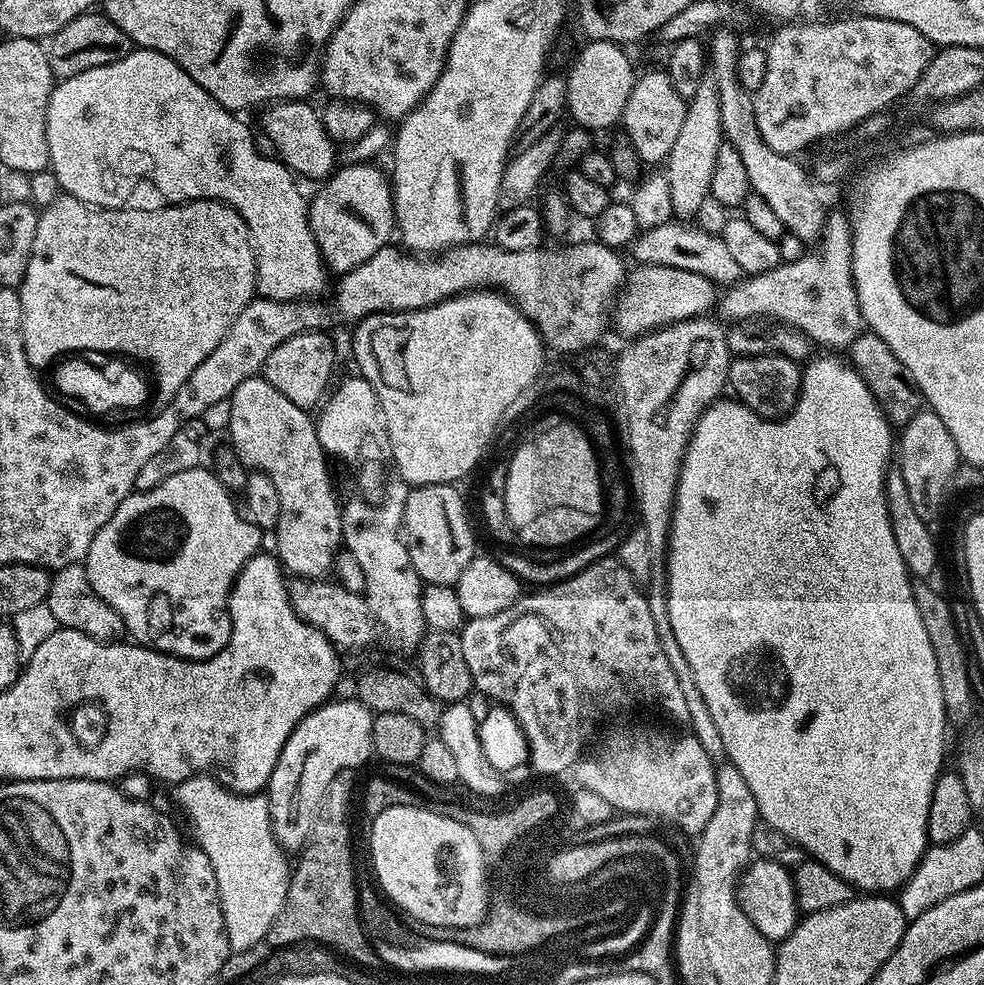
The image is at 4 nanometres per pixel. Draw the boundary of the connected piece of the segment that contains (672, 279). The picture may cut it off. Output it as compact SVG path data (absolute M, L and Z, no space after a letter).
M653 264L637 265L627 273L621 287L620 295L616 298L612 308L612 324L627 338L642 336L656 328L668 324L675 324L678 320L693 319L707 315L711 307L715 307L718 290L712 280L703 278L700 274L693 274L688 270L679 270L678 267L654 266Z

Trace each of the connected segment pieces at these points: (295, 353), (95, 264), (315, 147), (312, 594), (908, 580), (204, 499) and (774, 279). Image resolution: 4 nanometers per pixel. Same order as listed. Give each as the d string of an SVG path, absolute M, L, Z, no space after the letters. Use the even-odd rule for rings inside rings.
M313 330L294 334L294 338L286 338L286 342L282 342L282 346L278 346L274 354L266 358L262 369L264 379L270 382L270 386L274 386L274 390L282 390L282 394L286 394L294 406L305 410L315 409L325 399L333 383L336 348L326 333L324 330Z
M61 194L61 195L59 195L59 196L57 196L57 198L56 198L56 200L55 200L55 202L53 202L53 204L49 204L49 205L47 205L47 207L45 207L45 208L44 208L44 209L43 209L43 211L41 211L41 212L40 212L40 213L39 213L39 218L40 218L40 221L39 221L39 222L38 222L38 230L37 230L37 231L36 231L36 233L35 233L35 234L34 234L34 246L33 246L33 247L32 247L32 253L31 253L31 254L30 254L30 258L29 258L29 259L28 259L28 265L27 265L27 266L26 266L26 274L25 274L25 275L24 275L24 280L23 280L23 282L22 282L22 283L20 283L20 287L19 287L19 289L18 289L18 291L19 291L19 293L20 293L20 301L21 301L21 302L22 302L22 342L23 342L23 343L24 343L24 349L25 349L25 350L26 350L26 358L27 358L27 359L28 359L28 361L29 361L29 362L30 362L30 366L31 366L31 367L32 367L32 368L34 368L34 369L37 369L37 370L43 370L43 368L44 368L44 367L46 367L46 366L47 366L47 364L48 364L48 363L50 363L50 364L49 364L49 365L51 365L51 364L52 364L52 363L53 363L53 362L56 362L56 361L59 361L59 360L60 360L60 359L61 359L61 358L64 358L64 357L67 357L67 356L68 356L68 355L69 355L69 354L90 354L90 353L86 353L86 352L117 352L117 354L118 354L118 355L120 355L120 356L133 356L133 358L134 358L134 359L136 359L136 360L145 360L145 362L146 362L146 363L148 363L148 364L149 364L149 366L150 366L150 367L152 367L152 372L153 372L153 374L154 374L154 375L156 375L156 386L155 386L155 382L154 382L154 388L155 388L155 391L156 391L156 388L157 388L157 390L158 390L158 391L160 391L160 401L159 401L159 403L160 403L160 404L161 404L161 405L166 405L166 404L168 404L168 403L169 403L169 402L171 402L171 401L172 401L172 399L173 399L173 398L174 398L174 394L178 394L178 390L182 390L182 386L183 386L183 385L184 385L184 384L185 384L185 382L187 382L187 381L188 381L188 379L189 379L189 378L190 378L190 374L194 374L194 370L198 370L198 366L202 366L202 362L206 362L206 358L210 358L210 354L214 354L214 346L218 346L218 342L222 342L222 338L226 338L226 334L227 334L227 333L228 333L228 331L229 331L229 330L230 330L230 326L234 326L234 318L238 318L238 314L242 314L242 310L246 310L246 306L247 306L247 305L248 305L248 303L250 303L250 302L251 302L251 301L252 301L252 299L254 299L254 297L255 297L255 296L256 296L256 295L257 295L257 291L256 291L256 249L255 249L255 248L253 248L253 247L252 247L252 234L251 234L251 232L249 232L249 231L248 231L248 227L247 227L247 226L246 226L246 222L245 222L245 221L244 221L244 219L242 219L242 218L241 218L241 216L240 216L240 215L239 215L239 214L238 214L238 213L236 213L236 212L235 212L235 211L234 211L234 210L233 210L233 208L232 208L232 207L231 207L231 206L229 206L229 205L228 205L228 204L226 204L226 203L224 203L224 201L222 201L222 200L189 200L189 201L187 201L187 202L176 202L176 203L173 203L173 204L172 204L172 205L171 205L171 206L164 206L164 207L168 207L168 208L152 208L152 209L148 209L148 208L128 208L128 207L129 207L129 206L121 206L121 207L118 207L118 208L96 208L96 207L94 207L94 205L93 205L93 204L87 204L87 203L86 203L86 202L82 202L82 201L81 201L81 200L79 200L79 199L78 199L78 198L74 198L74 197L73 197L73 196L69 196L69 195L67 195L67 194Z
M286 100L267 105L262 115L259 127L274 142L279 160L297 177L320 182L332 175L338 148L326 134L326 126L322 126L322 118L315 107L312 109L304 100Z
M296 578L288 584L288 597L292 603L292 609L302 622L306 622L311 628L316 628L337 649L344 648L368 648L378 640L378 625L363 595L351 593L339 582L333 582L328 578L319 580L306 580Z
M820 354L809 359L803 365L800 378L800 397L789 416L783 416L780 420L764 420L761 416L755 416L746 405L735 398L721 398L710 405L702 415L696 428L688 440L688 449L684 451L684 465L680 468L680 477L676 483L676 505L672 508L672 528L668 531L668 547L666 549L666 591L668 594L668 613L670 614L670 626L674 630L674 638L678 638L678 646L682 646L682 654L686 654L686 662L690 662L690 670L694 670L698 690L704 692L706 706L712 708L714 714L714 726L718 726L718 734L722 734L722 746L727 763L733 764L746 778L746 786L750 786L750 794L754 794L754 802L760 811L759 819L769 824L774 830L788 837L794 844L800 845L811 859L825 864L838 878L842 878L853 889L864 894L892 894L903 888L904 884L912 877L918 862L928 851L930 841L928 838L928 815L930 814L930 798L934 790L934 782L939 778L944 764L944 728L948 724L946 706L942 698L942 678L938 678L938 661L934 659L934 646L930 646L930 637L926 634L926 626L922 623L922 614L918 614L918 606L914 602L914 580L908 568L902 562L902 554L898 554L898 542L894 542L894 530L890 530L890 514L886 506L886 494L884 493L884 477L889 471L888 459L894 456L894 428L888 423L884 411L880 409L879 402L874 398L872 391L866 386L863 378L856 373L851 363L843 359L835 360L835 355ZM768 636L784 636L784 664L788 664L788 672L792 672L792 696L788 696L788 704L780 708L780 712L748 712L736 696L732 696L732 688L728 688L728 660L732 656L740 656L740 652L748 652L752 644L760 644L760 640L768 640Z
M201 466L182 470L178 474L170 474L170 478L166 478L166 482L154 486L154 490L133 491L132 495L125 498L114 510L114 514L108 519L106 526L102 526L102 530L98 530L98 534L94 534L94 542L90 542L90 550L86 557L88 584L94 590L94 594L98 594L98 598L102 598L102 602L106 602L110 606L114 606L114 610L118 610L127 635L135 643L143 644L145 648L152 648L155 652L165 652L168 656L179 656L182 660L209 660L211 656L217 656L227 646L232 633L232 619L228 613L228 599L232 596L232 584L242 570L242 566L246 566L246 562L262 548L262 544L260 544L261 529L250 523L242 515L237 501L235 504L232 500L235 500L233 493L224 488L222 482L215 477L211 467Z
M829 211L824 222L824 232L815 245L816 252L805 251L797 261L782 262L774 266L774 270L766 270L766 274L757 276L745 275L736 284L725 287L718 300L718 311L725 316L725 321L758 320L767 318L781 320L808 334L813 345L824 350L846 350L854 342L854 338L862 331L862 317L858 306L858 294L852 277L852 222L847 215Z

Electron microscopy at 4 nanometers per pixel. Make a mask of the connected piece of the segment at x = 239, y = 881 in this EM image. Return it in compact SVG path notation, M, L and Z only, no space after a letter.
M211 774L186 778L175 785L174 792L177 806L184 811L184 816L196 835L195 843L208 855L214 866L214 878L218 878L218 894L228 947L232 952L250 950L250 946L261 943L267 937L274 918L278 918L286 902L288 893L290 860L272 833L268 797L264 794L242 796L238 792L232 792L222 787Z

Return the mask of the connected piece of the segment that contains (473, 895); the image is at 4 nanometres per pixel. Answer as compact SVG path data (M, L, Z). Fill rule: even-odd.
M411 804L410 806L390 806L382 810L374 817L372 823L372 837L369 838L368 844L372 847L372 868L376 871L376 880L380 883L380 888L401 908L404 912L409 912L413 916L413 921L420 921L424 924L436 927L448 928L472 928L476 924L484 921L490 911L490 905L484 899L485 881L489 878L490 868L486 863L486 857L482 846L479 845L478 839L475 838L474 831L454 818L443 816L439 810L424 808L420 804Z

